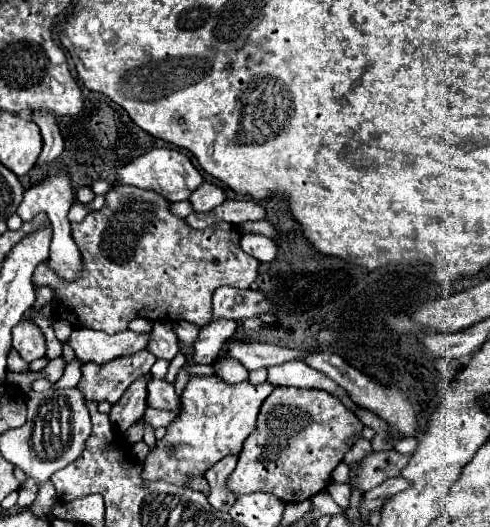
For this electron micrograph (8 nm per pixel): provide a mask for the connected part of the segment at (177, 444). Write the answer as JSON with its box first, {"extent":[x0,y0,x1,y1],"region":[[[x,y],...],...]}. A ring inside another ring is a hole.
{"extent":[142,375,276,485],"region":[[[218,375],[190,377],[182,393],[182,411],[168,425],[164,439],[156,441],[156,449],[144,461],[142,477],[154,481],[164,479],[168,483],[186,485],[188,475],[204,475],[216,461],[228,453],[240,453],[244,439],[256,429],[256,417],[264,399],[276,387],[268,381],[252,385],[248,379],[242,383],[226,383]]]}

